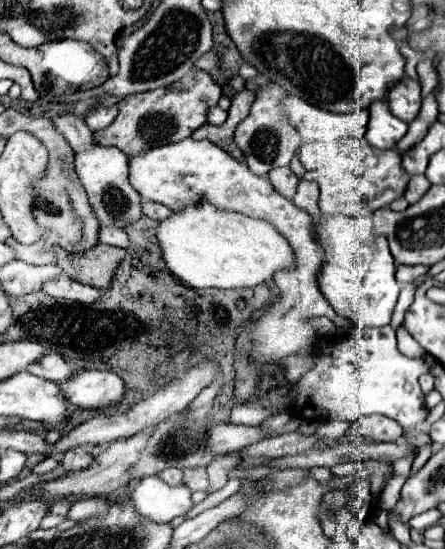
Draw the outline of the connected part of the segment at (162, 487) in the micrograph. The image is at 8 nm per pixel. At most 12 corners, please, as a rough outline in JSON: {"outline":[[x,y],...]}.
{"outline":[[145,477],[133,491],[137,515],[169,523],[193,507],[185,485]]}

